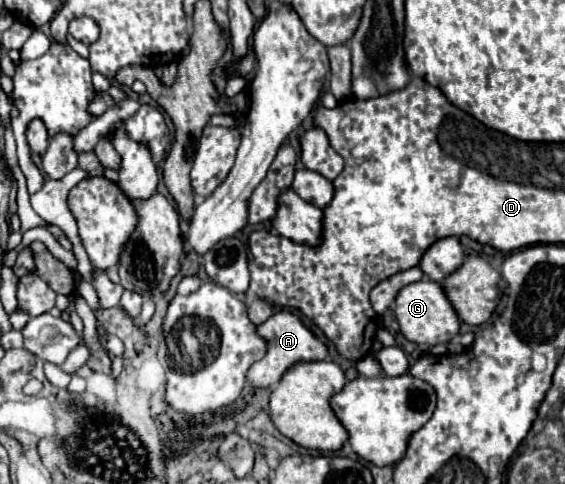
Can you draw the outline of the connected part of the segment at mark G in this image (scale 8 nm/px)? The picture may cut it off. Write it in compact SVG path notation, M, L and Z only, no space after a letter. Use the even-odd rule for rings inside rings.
M419 280L405 286L395 298L395 318L399 322L401 334L415 344L447 344L459 334L459 318L451 302L445 298L441 284L433 280Z

